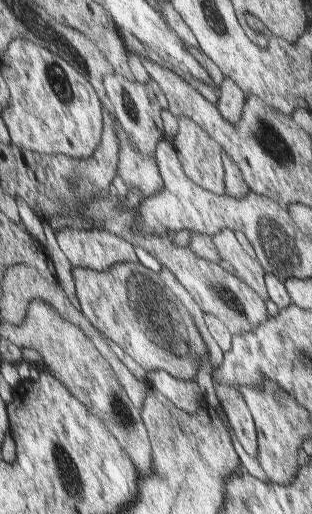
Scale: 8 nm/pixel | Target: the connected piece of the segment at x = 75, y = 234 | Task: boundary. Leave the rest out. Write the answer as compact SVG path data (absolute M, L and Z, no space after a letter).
M65 227L58 231L58 240L66 255L78 266L105 272L119 263L139 262L137 247L129 240L94 227L92 229L76 229Z

